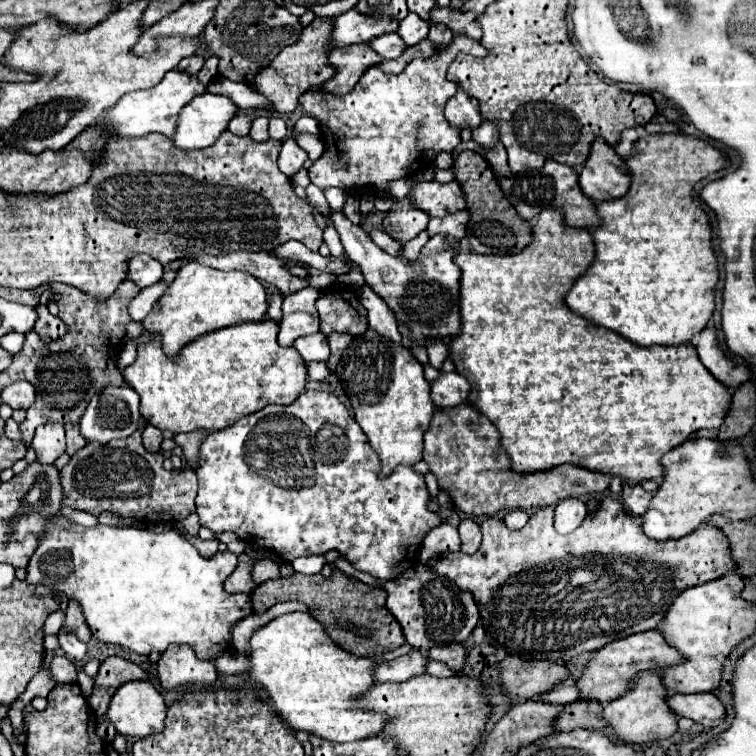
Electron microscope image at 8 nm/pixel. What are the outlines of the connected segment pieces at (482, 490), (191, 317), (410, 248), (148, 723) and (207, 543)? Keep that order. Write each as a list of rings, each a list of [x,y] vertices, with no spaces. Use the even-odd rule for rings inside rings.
[[[463,404],[457,408],[437,410],[425,432],[423,460],[437,476],[437,482],[453,498],[453,506],[473,516],[495,516],[507,510],[531,510],[555,506],[565,498],[589,498],[609,488],[611,476],[591,472],[575,464],[561,464],[547,472],[519,474],[511,470],[511,460],[501,448],[499,430],[475,408]]]
[[[193,260],[177,270],[175,280],[159,298],[159,310],[149,312],[141,324],[149,334],[159,336],[167,356],[177,358],[181,348],[199,336],[227,326],[263,320],[267,310],[265,298],[267,292],[255,276],[245,272],[221,272]]]
[[[421,232],[417,238],[413,238],[407,246],[405,246],[405,250],[403,250],[403,258],[407,258],[407,260],[417,260],[419,258],[419,252],[421,252],[421,248],[427,244],[425,240],[429,240],[431,236],[427,234],[427,232]]]
[[[133,680],[123,684],[111,700],[107,710],[109,720],[115,730],[125,736],[145,738],[165,728],[167,704],[161,692],[155,690],[151,682]]]
[[[185,534],[187,536],[187,540],[191,540],[191,544],[199,550],[199,554],[201,556],[207,556],[207,558],[211,558],[211,556],[215,556],[217,554],[217,540],[201,540],[199,536],[197,538],[193,538],[193,536],[189,536],[189,534]]]

